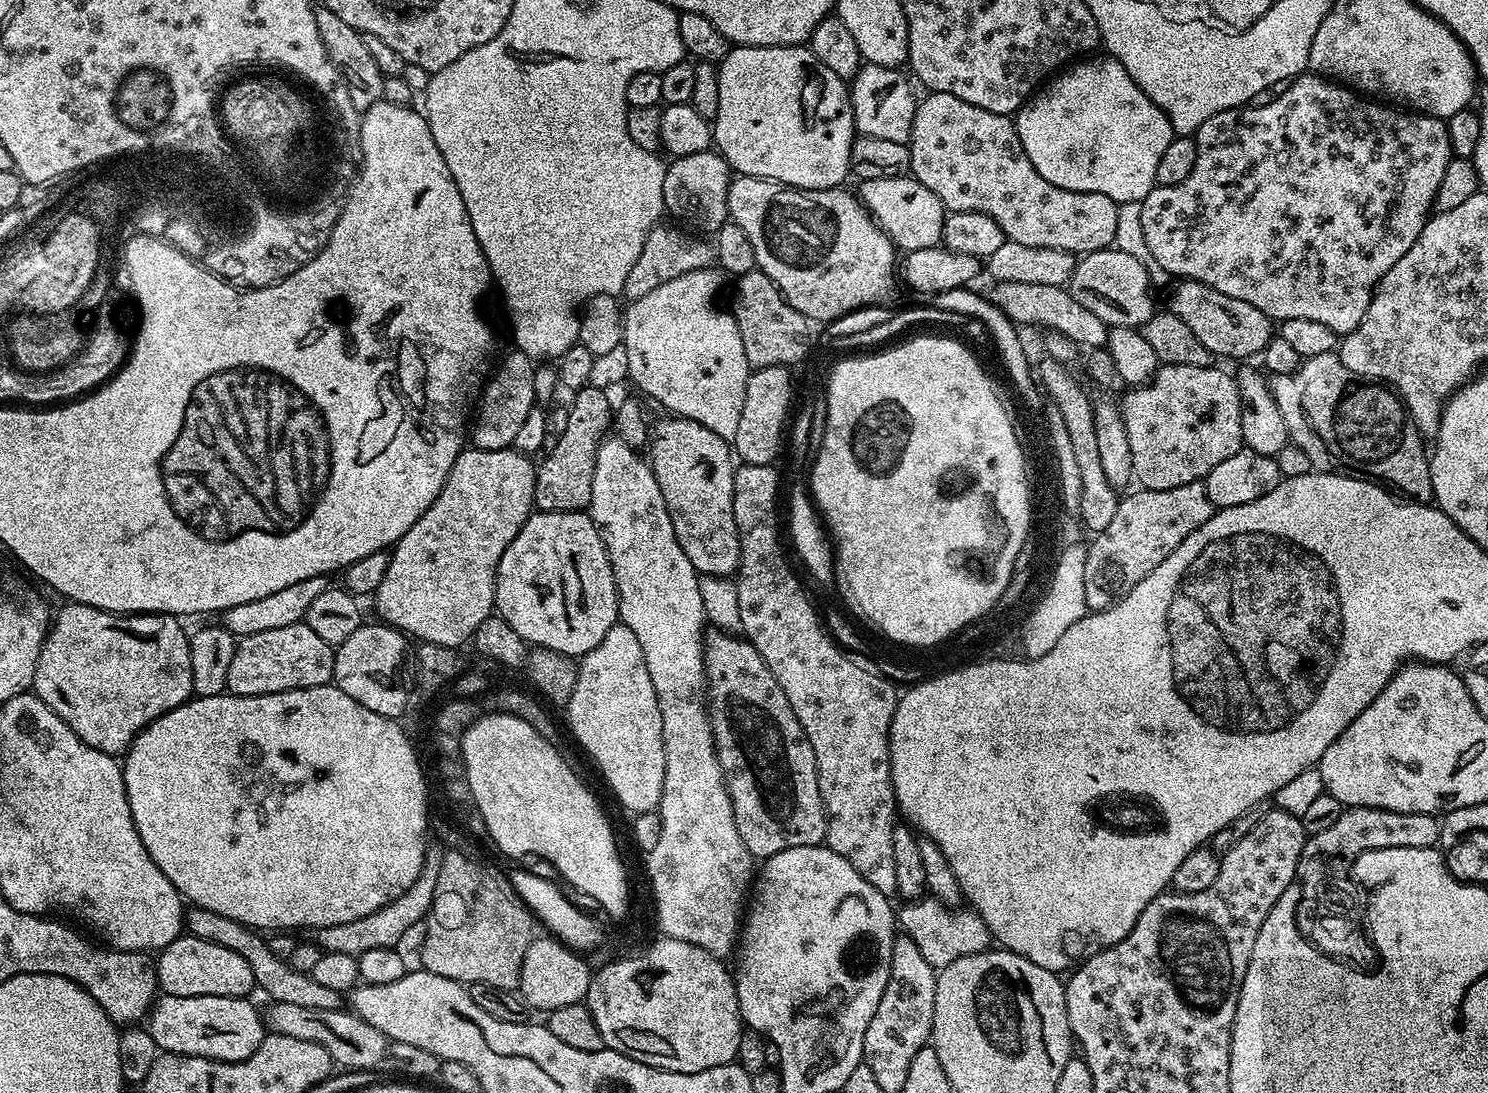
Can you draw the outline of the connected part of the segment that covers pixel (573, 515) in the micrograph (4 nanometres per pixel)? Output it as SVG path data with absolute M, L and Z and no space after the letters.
M533 511L522 530L518 530L514 542L506 546L506 554L502 554L500 559L496 571L495 611L506 622L510 622L514 630L518 630L525 644L549 648L573 658L583 658L598 646L598 642L602 642L602 638L606 638L606 630L617 624L620 615L618 594L614 570L600 537L600 529L587 511Z

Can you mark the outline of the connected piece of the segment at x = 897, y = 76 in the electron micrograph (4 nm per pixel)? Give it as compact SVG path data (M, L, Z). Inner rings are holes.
M865 63L859 74L852 77L850 81L852 113L859 135L903 144L911 140L918 96L912 93L913 81L907 75L904 77L904 74L898 68Z

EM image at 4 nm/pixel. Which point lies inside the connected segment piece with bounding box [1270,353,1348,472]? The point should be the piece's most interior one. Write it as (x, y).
(1307, 397)

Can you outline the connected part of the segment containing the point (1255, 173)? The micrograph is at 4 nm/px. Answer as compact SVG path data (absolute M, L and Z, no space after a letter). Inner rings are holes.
M1301 74L1280 91L1275 93L1277 96L1273 100L1260 102L1265 104L1231 108L1202 122L1194 137L1198 150L1198 158L1194 158L1194 170L1190 170L1188 177L1183 182L1178 182L1178 186L1157 186L1150 190L1150 194L1146 194L1144 200L1139 201L1142 231L1155 261L1172 278L1197 280L1214 290L1222 290L1222 294L1230 294L1230 298L1250 302L1250 306L1262 310L1262 314L1269 316L1273 322L1311 318L1314 322L1322 322L1322 326L1330 326L1337 337L1343 338L1360 325L1362 314L1366 314L1370 306L1376 285L1388 273L1390 266L1394 266L1394 262L1398 262L1398 258L1402 258L1402 254L1406 254L1406 250L1410 250L1410 246L1418 242L1430 219L1438 186L1442 186L1442 174L1446 174L1446 166L1454 158L1448 126L1439 116L1425 116L1422 112L1401 110L1399 107L1365 98L1353 89L1319 74Z

